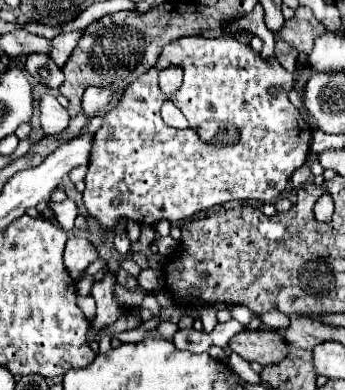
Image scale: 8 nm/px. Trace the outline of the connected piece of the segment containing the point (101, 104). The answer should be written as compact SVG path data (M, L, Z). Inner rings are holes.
M87 87L81 109L85 111L87 117L95 117L99 111L105 111L105 107L111 103L113 97L115 93L107 91L105 87Z

